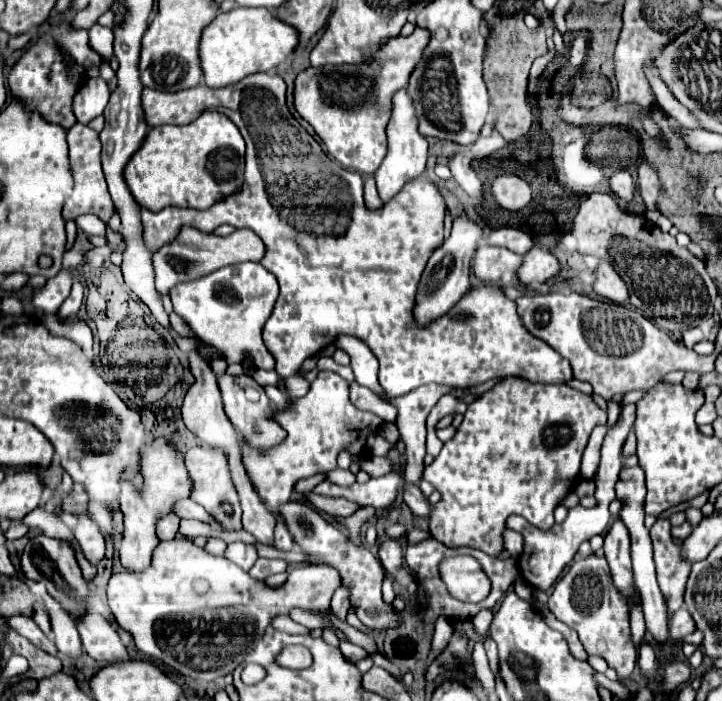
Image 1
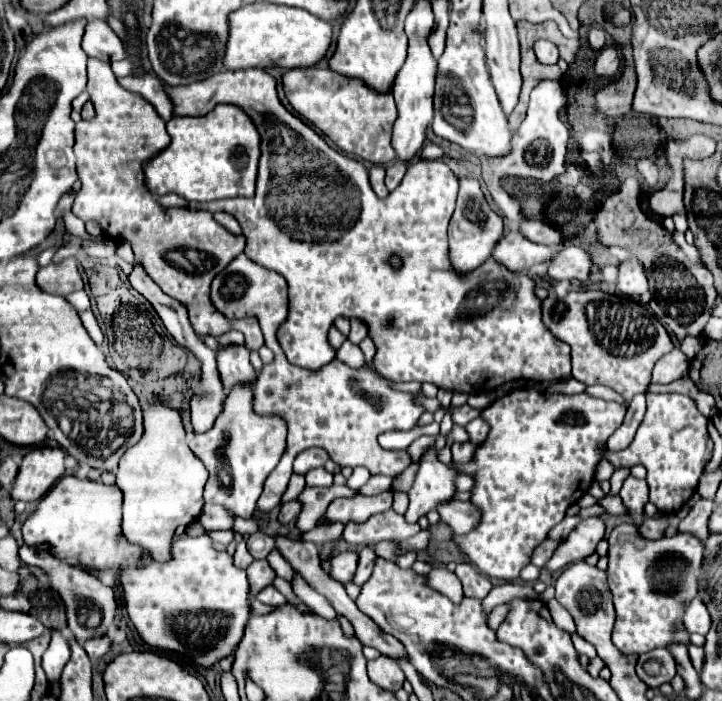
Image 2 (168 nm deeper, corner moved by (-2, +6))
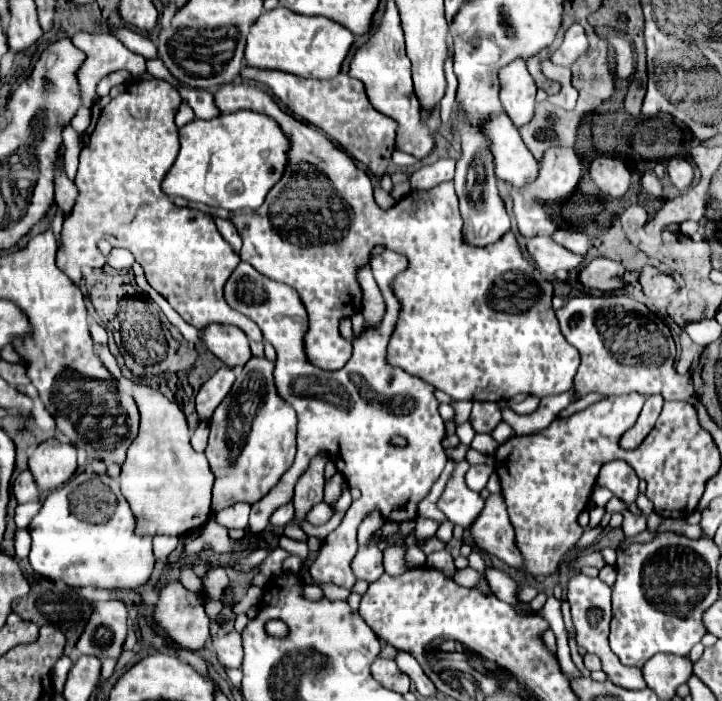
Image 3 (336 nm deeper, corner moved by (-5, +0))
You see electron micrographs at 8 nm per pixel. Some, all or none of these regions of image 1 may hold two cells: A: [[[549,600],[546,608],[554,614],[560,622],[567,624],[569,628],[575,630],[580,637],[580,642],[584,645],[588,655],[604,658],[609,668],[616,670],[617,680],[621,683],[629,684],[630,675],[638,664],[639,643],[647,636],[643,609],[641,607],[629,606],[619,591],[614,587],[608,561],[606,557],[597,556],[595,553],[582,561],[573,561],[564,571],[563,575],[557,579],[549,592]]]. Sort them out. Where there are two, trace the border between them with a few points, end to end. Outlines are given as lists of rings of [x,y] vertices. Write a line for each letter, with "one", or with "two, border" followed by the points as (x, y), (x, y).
A: two, border (629, 609), (630, 634), (632, 640), (637, 645)

